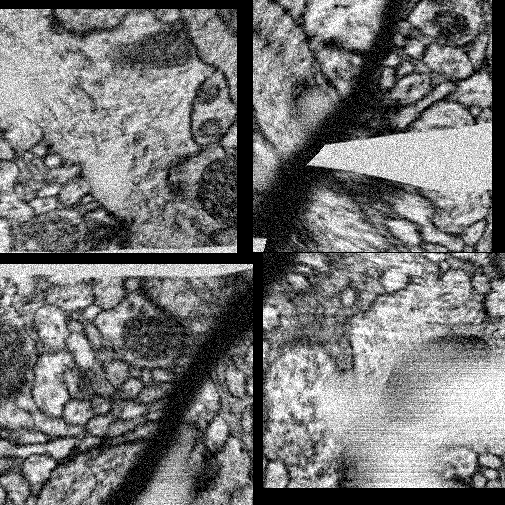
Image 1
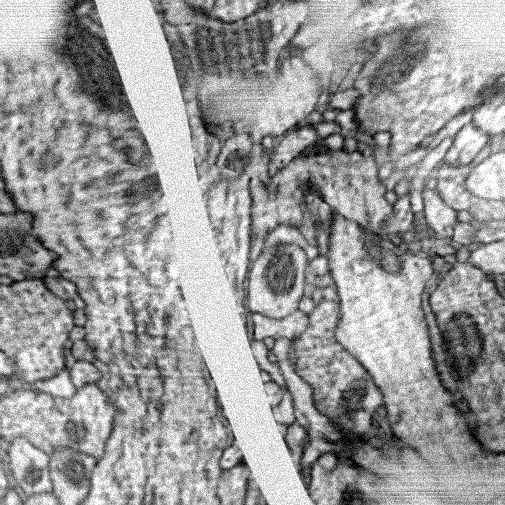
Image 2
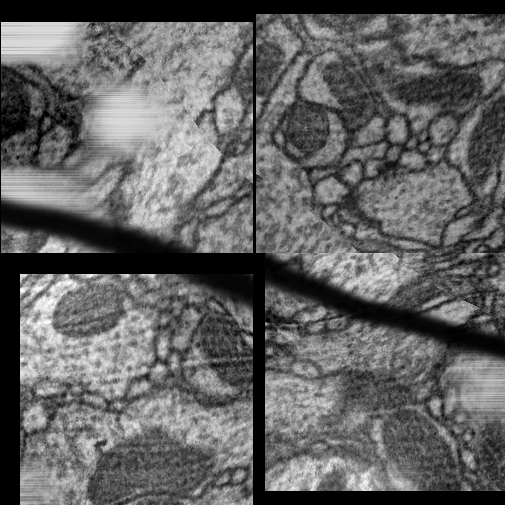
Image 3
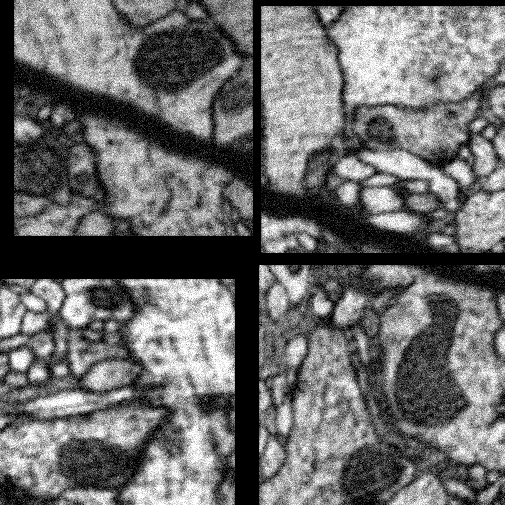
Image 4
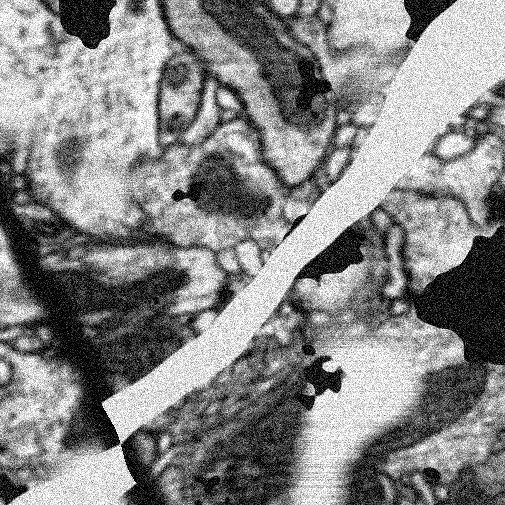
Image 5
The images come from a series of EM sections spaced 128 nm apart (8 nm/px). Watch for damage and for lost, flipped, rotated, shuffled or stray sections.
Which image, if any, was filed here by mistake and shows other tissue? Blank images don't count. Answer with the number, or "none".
none

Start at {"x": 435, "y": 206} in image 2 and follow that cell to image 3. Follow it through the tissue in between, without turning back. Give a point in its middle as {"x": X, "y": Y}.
{"x": 479, "y": 145}

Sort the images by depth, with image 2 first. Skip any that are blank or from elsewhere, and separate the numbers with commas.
2, 4, 1, 5, 3

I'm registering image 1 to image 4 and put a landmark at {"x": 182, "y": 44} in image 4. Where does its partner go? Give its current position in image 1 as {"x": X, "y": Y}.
{"x": 154, "y": 47}

